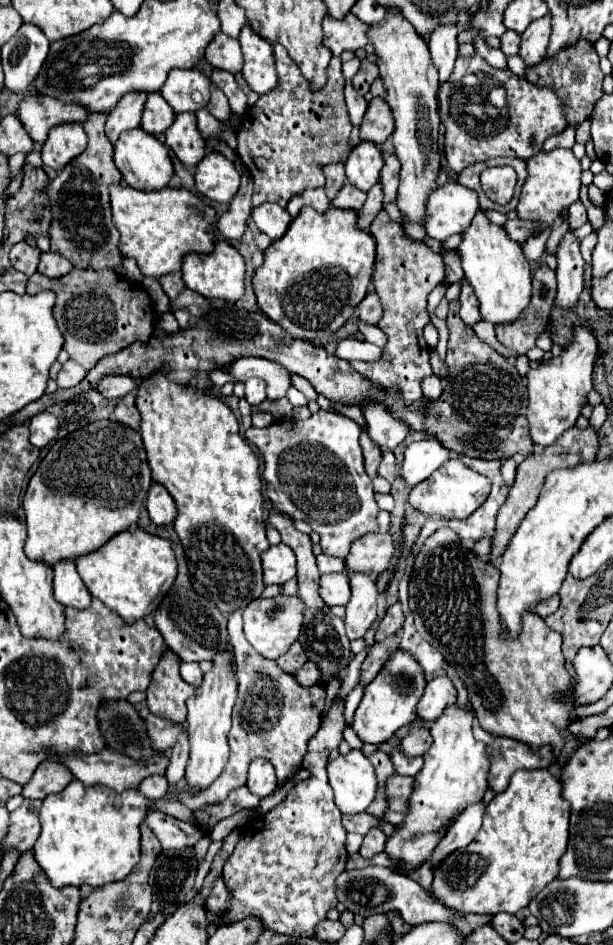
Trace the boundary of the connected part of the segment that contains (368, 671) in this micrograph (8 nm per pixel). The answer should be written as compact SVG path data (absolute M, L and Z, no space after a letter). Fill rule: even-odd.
M391 635L387 637L387 641L375 643L363 661L361 683L371 683L377 677L377 673L383 669L383 663L387 663L387 659L395 651L399 651L399 635Z

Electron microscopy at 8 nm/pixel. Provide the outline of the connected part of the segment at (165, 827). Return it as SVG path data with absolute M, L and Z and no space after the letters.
M149 811L145 817L145 823L155 831L163 849L169 849L169 851L181 851L187 847L195 847L195 843L205 837L203 829L191 823L179 821L175 817L169 817L161 811Z

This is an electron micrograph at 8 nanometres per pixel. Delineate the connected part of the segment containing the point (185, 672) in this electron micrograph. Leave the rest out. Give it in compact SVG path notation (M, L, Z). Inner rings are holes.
M181 663L181 677L193 685L193 687L199 687L201 681L203 681L203 671L197 663Z

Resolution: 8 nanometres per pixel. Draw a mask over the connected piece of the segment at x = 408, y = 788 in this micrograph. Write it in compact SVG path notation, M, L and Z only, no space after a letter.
M393 775L387 781L387 797L389 797L389 809L385 821L391 821L393 825L401 825L407 817L407 807L409 807L409 797L413 793L415 779L413 777L401 777Z

